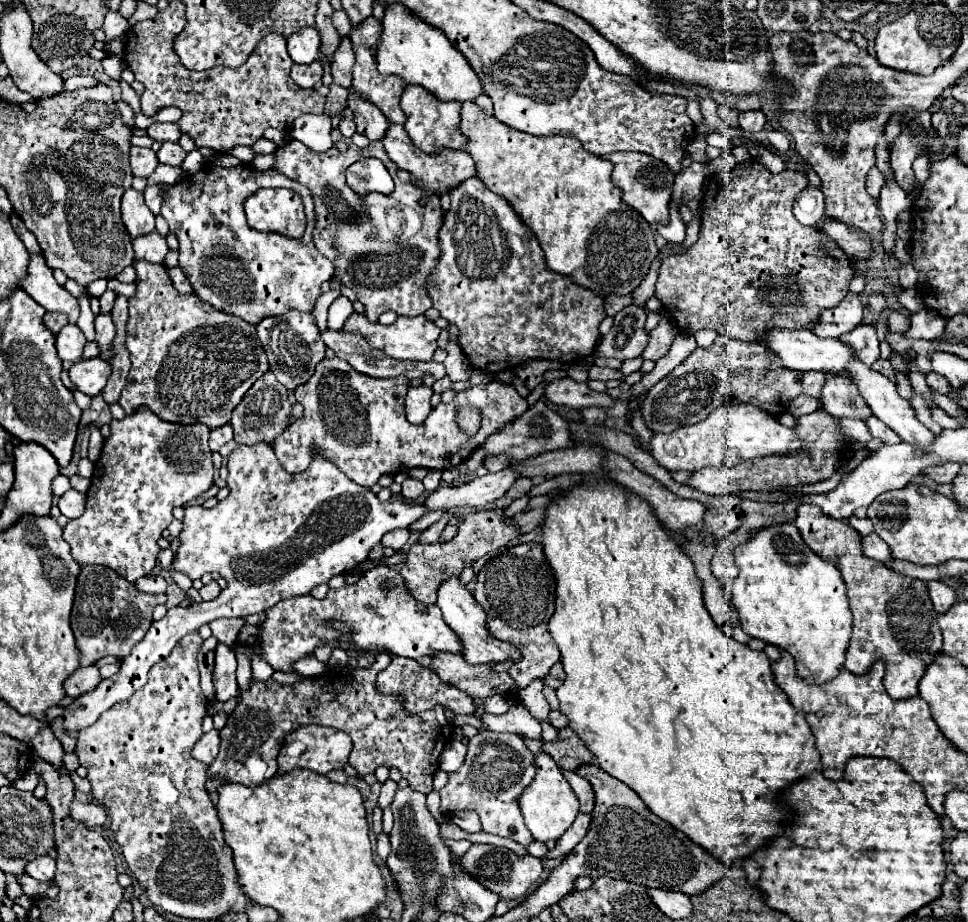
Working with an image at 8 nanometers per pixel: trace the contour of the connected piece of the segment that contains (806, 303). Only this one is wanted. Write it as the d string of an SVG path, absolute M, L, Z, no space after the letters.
M746 160L742 164L736 164L732 170L726 172L718 172L710 176L708 182L708 190L702 198L702 232L696 244L692 244L688 248L686 254L682 256L670 256L662 262L660 266L660 276L656 282L656 298L662 302L668 318L674 318L674 324L682 330L682 332L698 332L698 330L706 330L712 328L718 334L730 336L734 340L740 342L760 342L764 340L772 330L810 330L818 324L818 318L822 314L822 310L826 308L834 308L846 294L848 294L848 286L854 278L854 270L852 270L852 260L842 252L842 248L820 228L808 228L804 224L800 224L794 218L792 206L794 206L794 198L792 194L800 194L804 188L808 186L808 176L804 172L794 172L794 170L782 170L778 174L768 172L760 162L756 160Z

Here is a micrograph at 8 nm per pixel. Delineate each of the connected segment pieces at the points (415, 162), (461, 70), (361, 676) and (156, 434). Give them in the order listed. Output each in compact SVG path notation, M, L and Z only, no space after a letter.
M390 124L390 128L386 130L384 138L380 140L388 152L388 156L392 158L392 162L398 164L398 168L408 170L414 176L414 184L420 186L420 182L424 182L422 188L426 190L434 190L436 194L440 192L448 192L452 186L460 184L460 180L466 180L470 176L476 176L476 164L472 160L472 156L464 150L450 150L450 148L440 148L436 154L426 154L420 148L416 148L412 144L412 140L408 140L408 134L404 132L402 124Z
M388 4L382 18L382 34L376 48L378 72L402 76L406 84L420 84L428 88L438 100L474 100L482 92L482 84L466 62L466 58L450 44L450 40L436 26L428 26L420 16L412 14L404 4Z
M380 652L374 666L354 668L352 688L340 682L340 672L336 670L306 678L294 686L280 686L274 680L252 680L250 690L240 694L238 708L228 716L228 724L220 730L220 754L210 764L212 784L206 784L208 792L214 792L226 783L258 786L270 780L278 772L276 756L284 736L302 724L320 724L350 734L352 750L348 763L358 770L360 778L374 772L376 766L396 766L412 788L428 794L432 790L432 776L438 770L438 756L448 738L452 738L452 728L444 716L444 708L408 714L404 704L398 704L398 696L386 696L376 688L376 674L390 662L390 655Z
M140 406L136 412L124 416L122 420L112 418L108 426L110 438L104 440L102 454L94 464L92 484L86 492L86 510L80 518L68 520L64 526L64 540L70 544L70 554L80 566L102 564L114 568L126 580L136 582L156 566L156 556L162 550L158 540L174 520L172 510L176 506L184 506L184 502L190 502L212 486L214 466L212 452L208 448L210 428L204 424L184 426L160 420L152 410L148 410L148 406Z

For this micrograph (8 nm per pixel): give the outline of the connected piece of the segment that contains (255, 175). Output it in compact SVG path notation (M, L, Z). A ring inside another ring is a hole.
M214 164L202 166L196 174L184 176L176 184L166 184L162 192L162 218L168 222L170 232L176 234L180 242L180 268L186 272L196 296L208 304L212 304L216 310L222 310L226 314L240 316L242 320L248 320L248 324L258 324L266 316L280 316L292 308L310 312L316 298L322 294L320 284L324 280L330 280L334 276L334 266L328 258L324 258L314 242L312 242L312 230L314 230L314 204L310 190L288 176L276 172L276 170L254 170L250 166L234 166L234 168L222 168ZM262 188L290 188L300 194L304 212L308 218L308 226L302 238L290 238L276 232L258 232L248 226L244 216L244 202L248 196Z

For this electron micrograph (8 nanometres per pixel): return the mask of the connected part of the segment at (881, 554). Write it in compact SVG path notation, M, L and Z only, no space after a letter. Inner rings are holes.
M872 532L868 536L862 536L862 544L864 544L864 554L868 558L874 558L874 560L884 562L884 564L890 562L890 560L894 560L888 544L876 532Z

